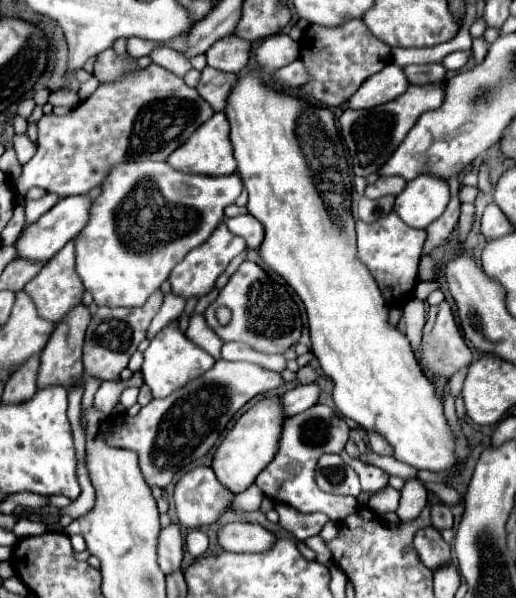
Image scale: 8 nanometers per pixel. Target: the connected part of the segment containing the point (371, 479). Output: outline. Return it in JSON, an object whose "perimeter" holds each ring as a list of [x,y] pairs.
{"perimeter":[[[342,450],[339,454],[343,462],[352,467],[355,472],[360,476],[360,482],[362,482],[362,490],[364,492],[376,492],[376,490],[382,490],[388,486],[388,472],[380,470],[380,468],[362,462],[362,460],[351,458],[345,450]]]}

